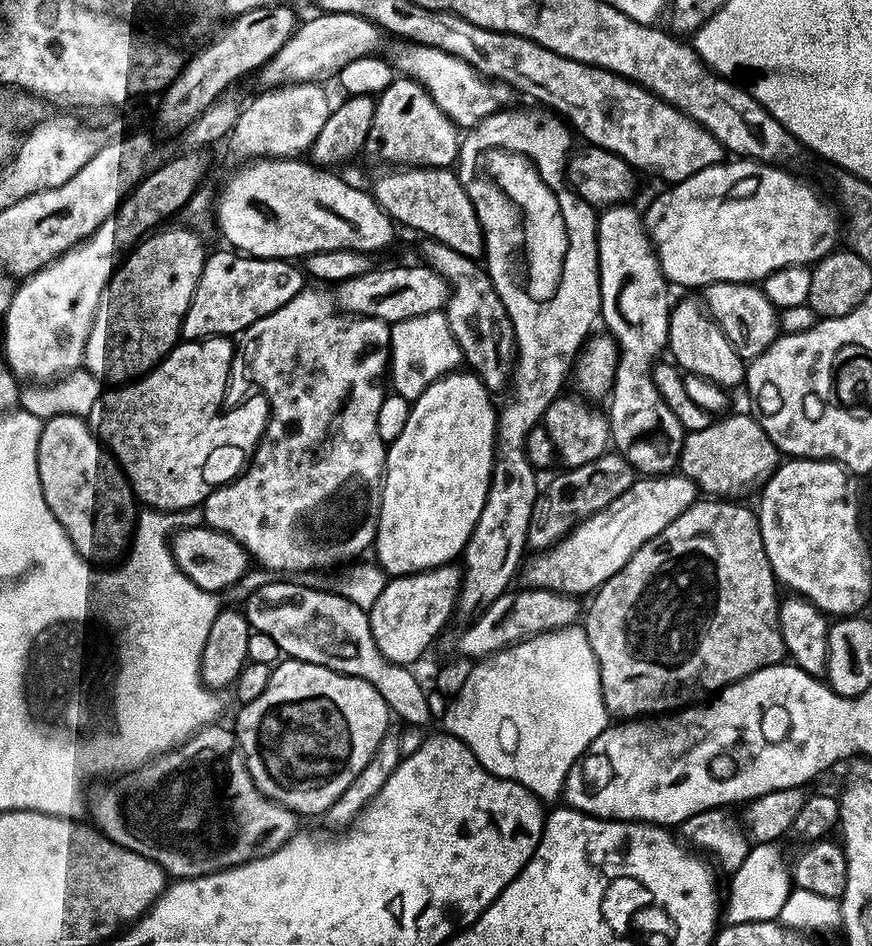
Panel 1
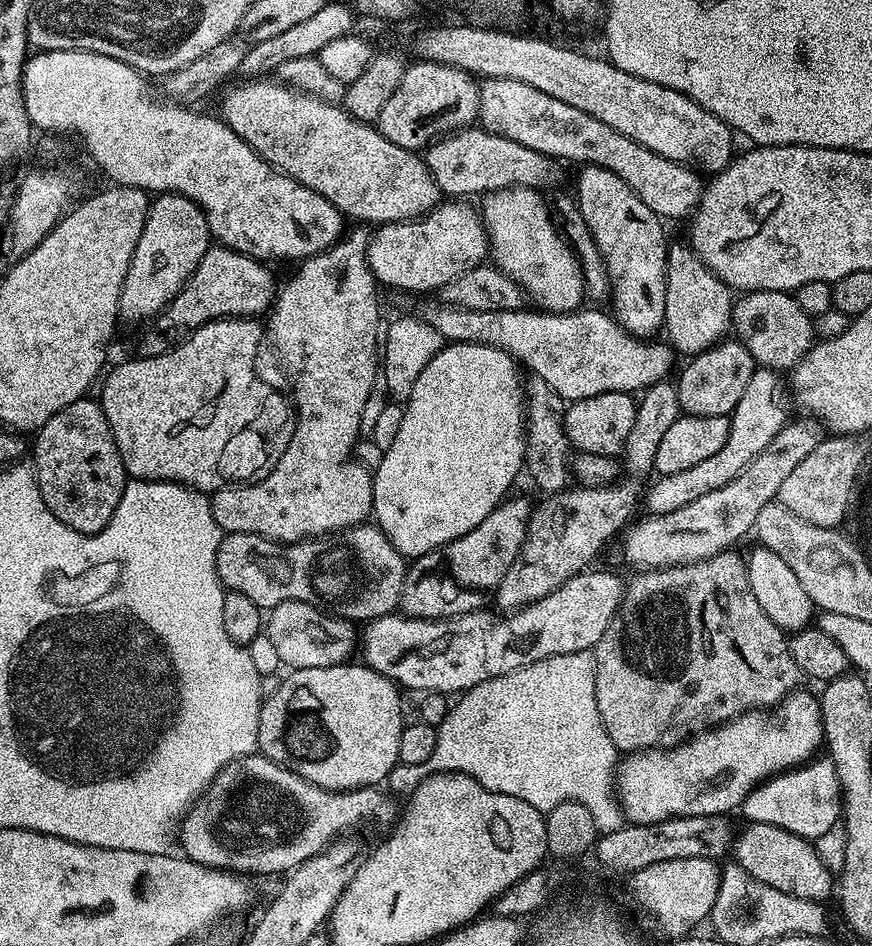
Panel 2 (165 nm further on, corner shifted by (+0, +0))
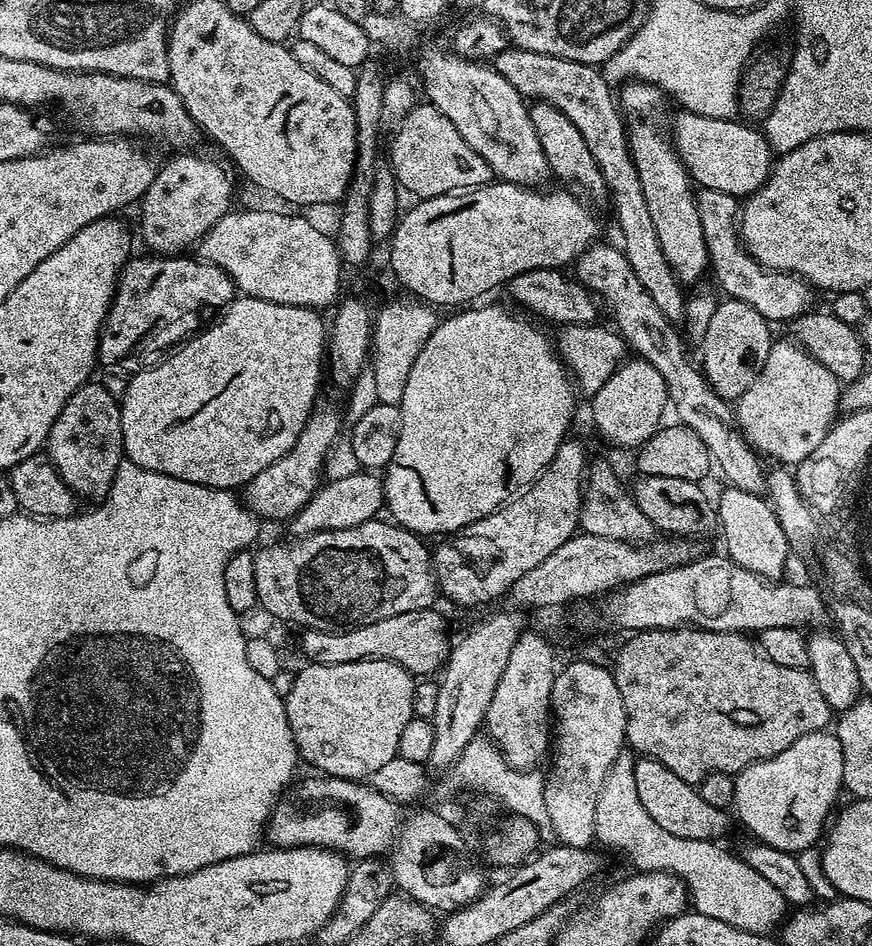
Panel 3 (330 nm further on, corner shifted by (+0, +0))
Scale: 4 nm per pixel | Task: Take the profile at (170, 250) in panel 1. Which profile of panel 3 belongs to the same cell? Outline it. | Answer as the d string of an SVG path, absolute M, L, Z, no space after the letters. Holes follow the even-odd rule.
M176 156L163 165L159 165L154 182L146 190L143 200L139 201L140 236L149 253L180 254L188 247L199 245L200 239L233 207L232 180L228 172L216 160L207 160L204 156Z

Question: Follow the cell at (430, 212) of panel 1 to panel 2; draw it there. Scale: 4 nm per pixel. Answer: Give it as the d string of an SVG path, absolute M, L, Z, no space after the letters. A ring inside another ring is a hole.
M248 78L243 82L245 84L233 83L223 93L223 95L225 94L224 113L222 113L224 123L229 124L234 130L234 134L238 134L238 138L245 140L266 163L272 165L275 171L287 172L288 175L293 176L302 186L310 186L310 190L320 192L322 198L329 200L338 211L344 213L345 217L352 219L353 216L356 222L367 222L369 225L379 226L381 224L390 224L394 220L415 220L418 216L425 216L437 204L441 203L442 193L440 187L434 182L434 178L423 159L411 148L394 146L394 142L390 142L380 133L379 127L372 124L364 124L361 120L355 120L339 103L319 100L316 96L311 96L308 92L299 91L276 78Z

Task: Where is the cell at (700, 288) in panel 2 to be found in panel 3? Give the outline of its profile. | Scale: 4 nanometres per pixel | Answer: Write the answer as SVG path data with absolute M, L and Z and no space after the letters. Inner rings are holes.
M628 82L618 92L618 104L628 133L628 152L638 170L654 230L658 230L658 246L662 246L662 254L666 254L666 262L670 262L680 283L691 286L703 278L704 271L709 271L708 247L706 234L702 234L702 220L698 218L694 181L666 135L665 125L664 128L660 125L667 103L664 93L653 84Z

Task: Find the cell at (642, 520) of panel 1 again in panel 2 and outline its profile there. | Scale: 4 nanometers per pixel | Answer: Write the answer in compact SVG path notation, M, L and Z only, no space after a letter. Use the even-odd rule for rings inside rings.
M757 367L750 382L746 382L746 390L742 390L742 398L736 411L731 413L732 425L726 438L726 446L722 446L718 454L698 462L698 466L690 466L690 470L678 470L678 474L660 476L649 488L647 485L649 513L666 514L670 510L682 510L682 506L690 506L690 502L702 498L702 494L710 494L710 490L726 486L726 482L733 480L749 462L758 458L758 454L762 454L762 450L766 450L766 446L770 446L770 442L774 442L776 435L790 420L790 392L786 387L785 377L783 380L780 376L783 375L779 371Z

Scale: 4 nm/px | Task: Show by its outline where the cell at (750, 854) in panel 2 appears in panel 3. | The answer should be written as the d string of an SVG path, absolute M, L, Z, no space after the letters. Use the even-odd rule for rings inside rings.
M647 758L637 759L634 766L634 783L642 806L646 806L646 814L650 814L650 818L654 818L654 822L658 822L662 830L674 834L674 838L723 841L723 836L728 832L729 813L723 808L710 806L710 802L702 798L699 787L678 778L674 770L666 770L662 762Z

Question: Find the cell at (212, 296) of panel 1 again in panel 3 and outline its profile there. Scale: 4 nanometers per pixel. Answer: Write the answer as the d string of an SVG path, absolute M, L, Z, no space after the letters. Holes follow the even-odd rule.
M152 254L143 255L129 259L120 272L120 281L116 283L116 293L112 299L112 305L104 319L104 326L100 330L98 360L103 367L105 364L108 368L120 368L123 364L130 363L139 354L140 347L155 332L170 327L175 320L182 319L187 312L196 312L199 308L223 310L238 295L234 282L226 274L226 270L222 270L210 262L199 258L191 260L188 254L168 254L163 258L157 258Z

